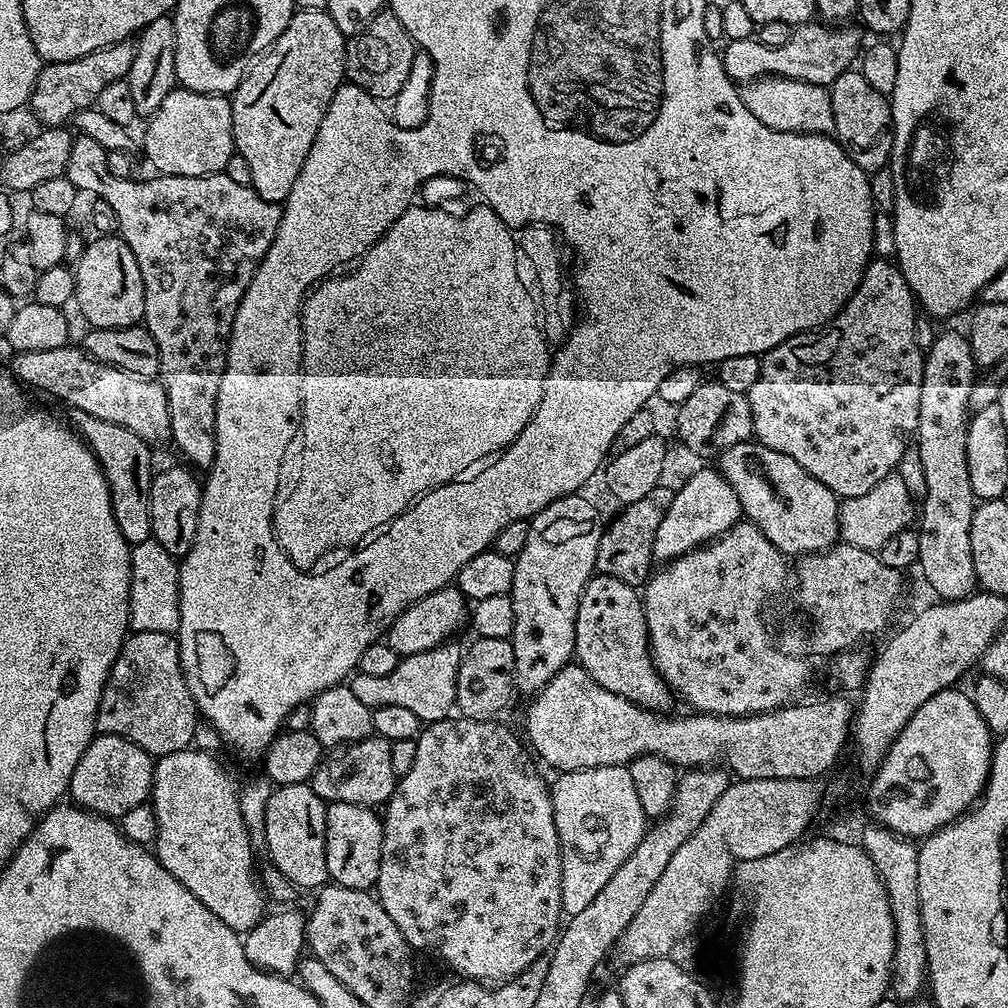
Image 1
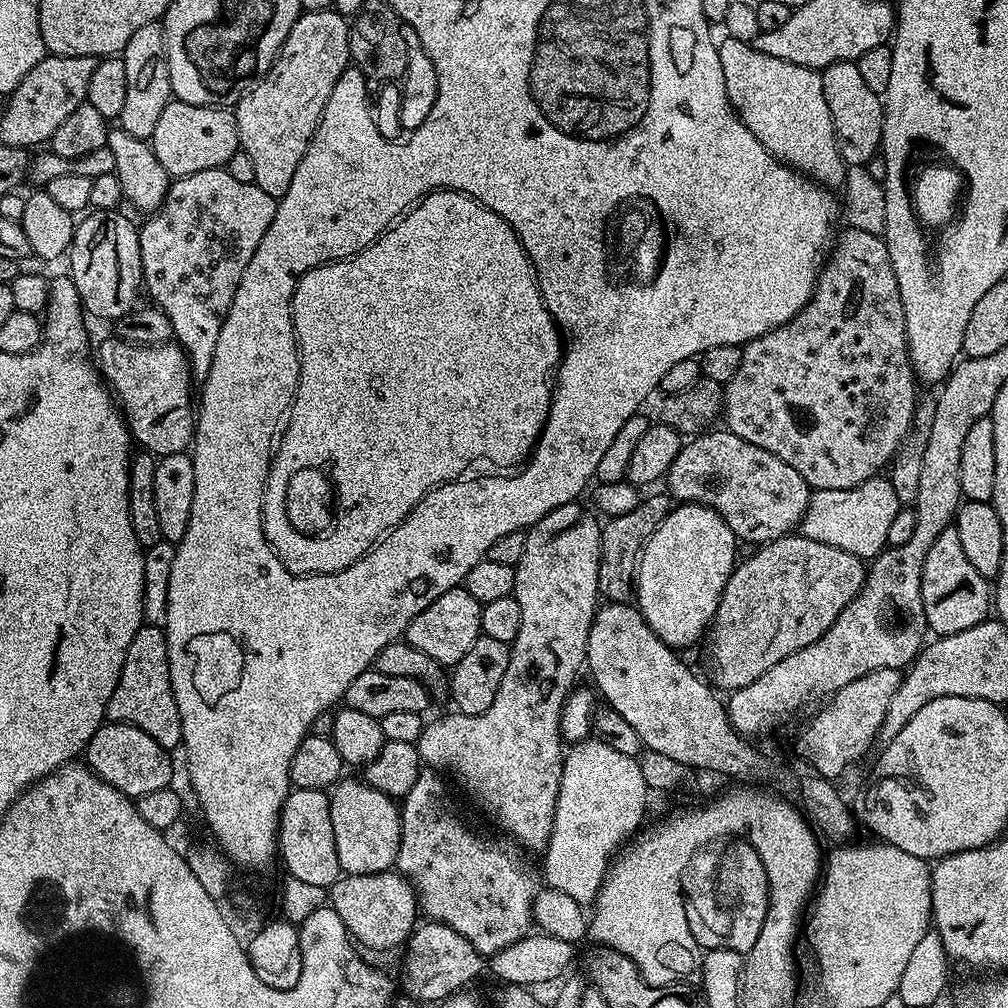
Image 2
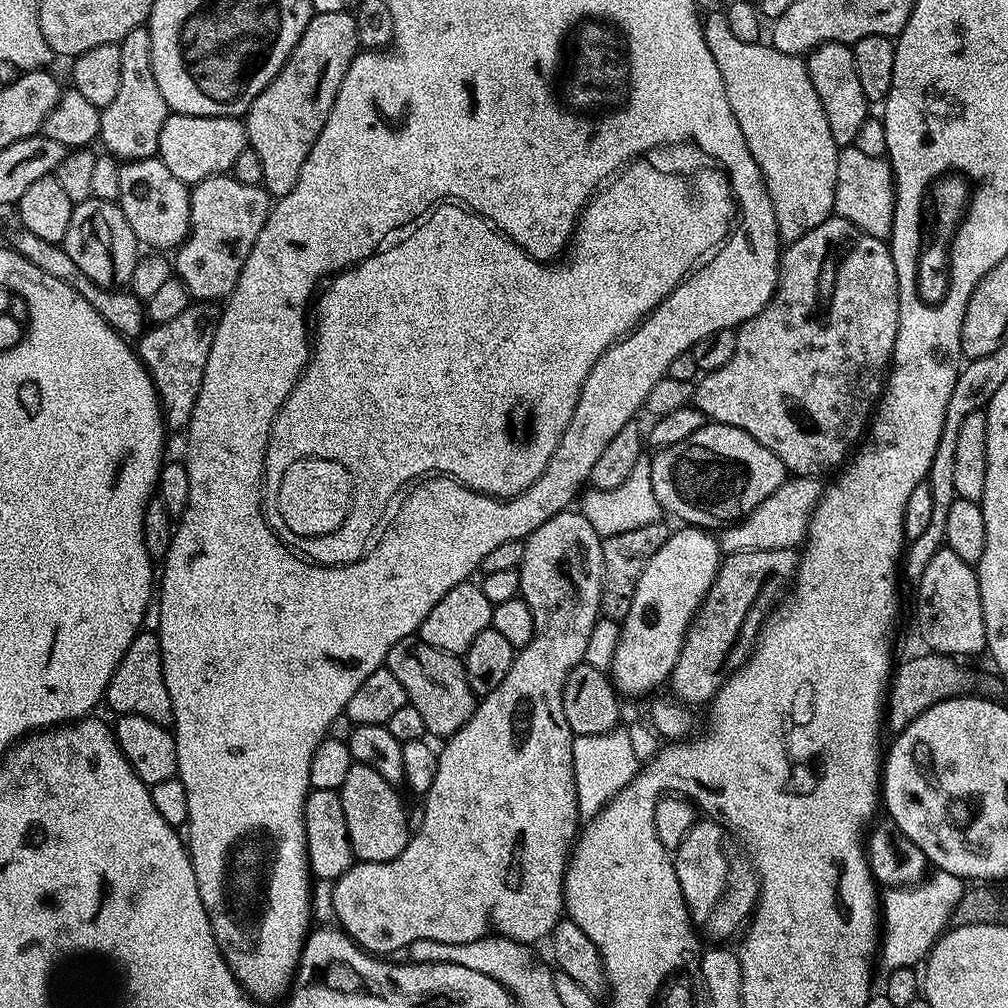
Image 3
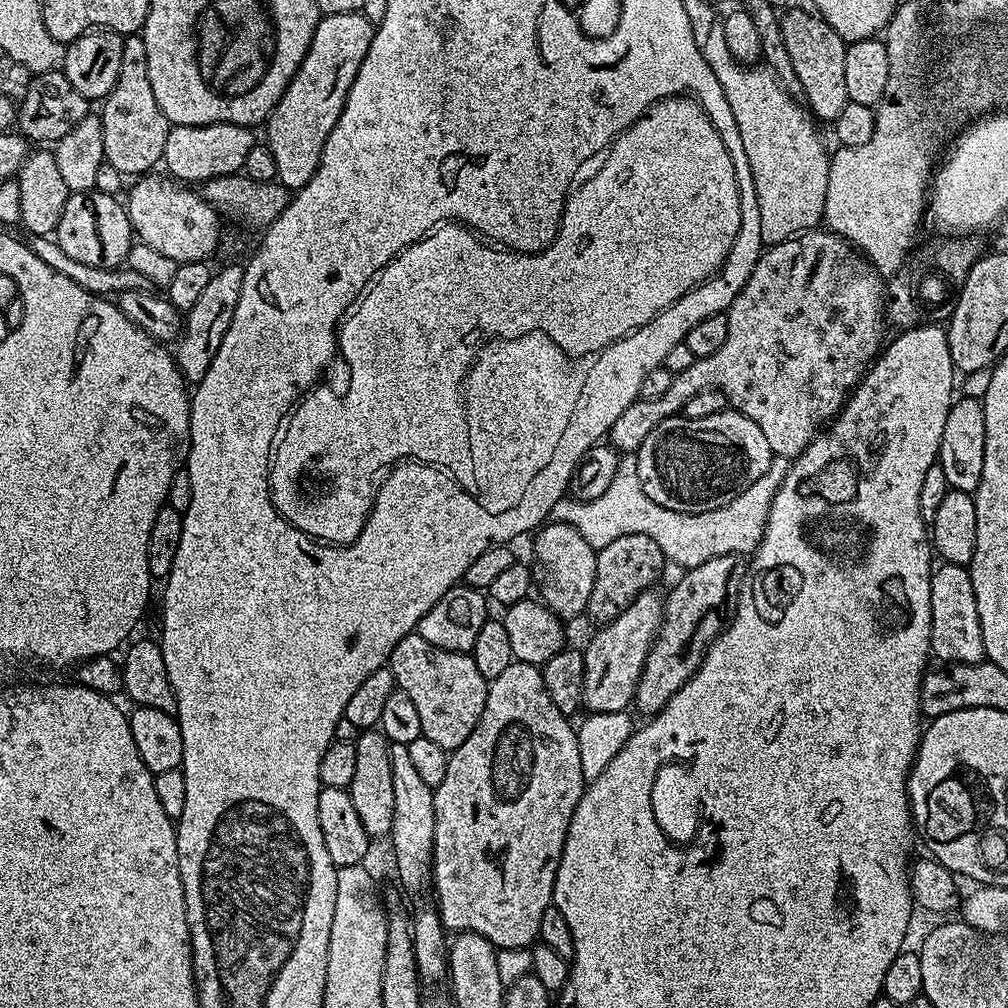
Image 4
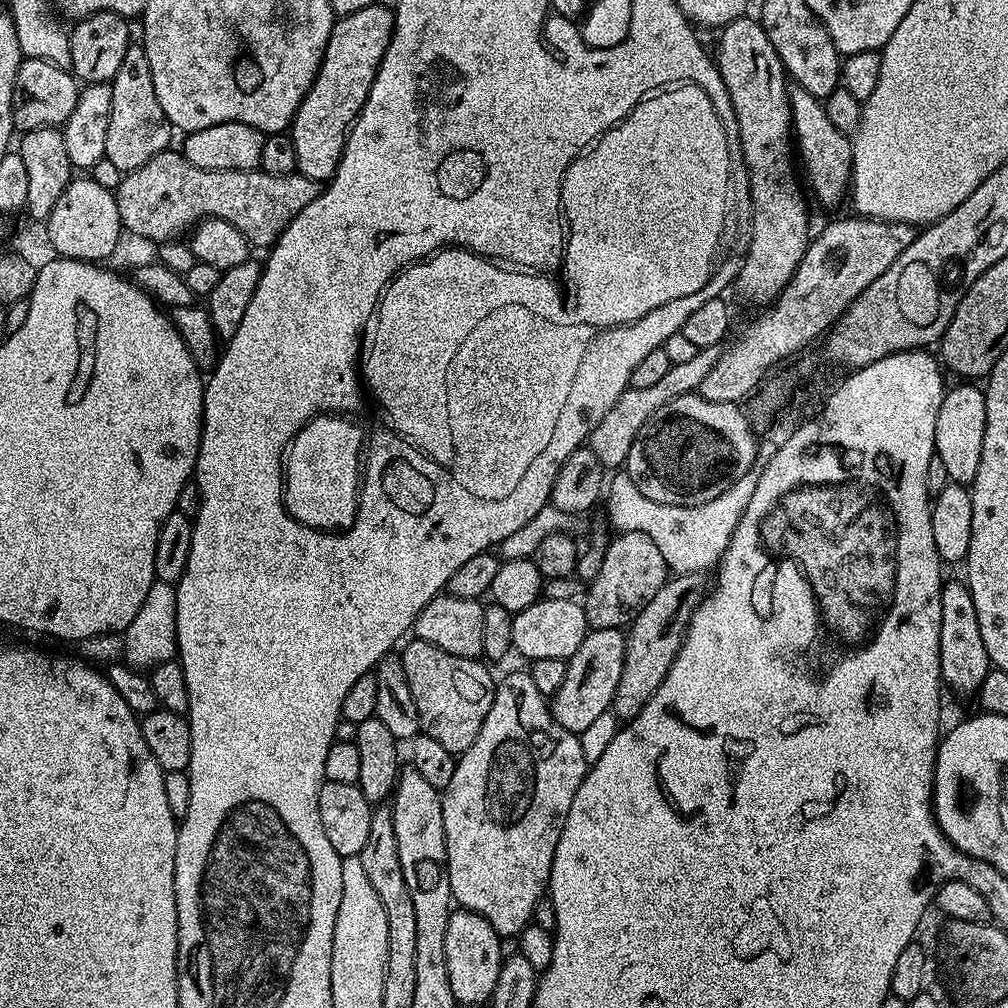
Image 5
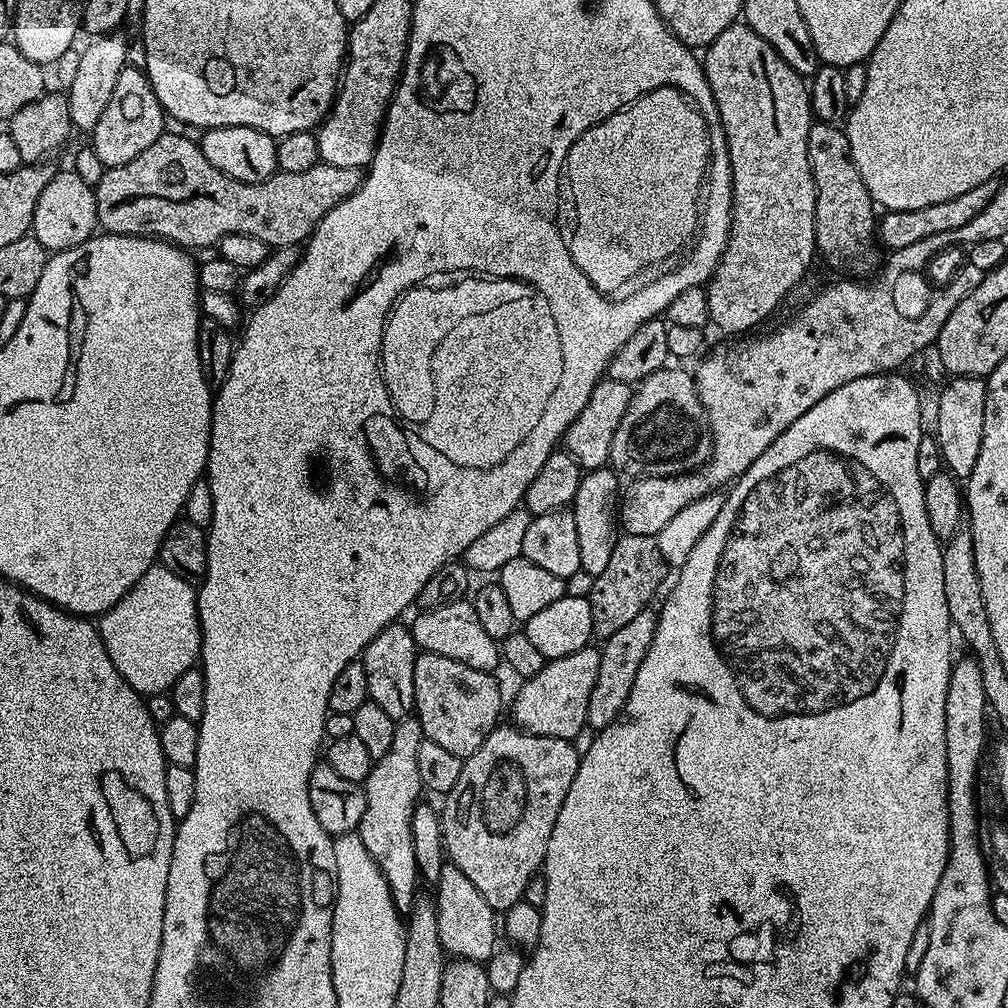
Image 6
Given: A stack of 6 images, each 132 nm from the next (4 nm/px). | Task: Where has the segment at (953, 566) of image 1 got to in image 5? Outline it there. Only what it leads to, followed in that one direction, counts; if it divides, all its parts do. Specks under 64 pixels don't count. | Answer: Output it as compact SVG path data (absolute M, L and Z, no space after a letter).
M963 579L952 580L940 590L942 598L942 630L940 631L940 679L956 692L979 693L980 686L990 671L986 654L986 642L982 642L982 630L978 630L978 610L974 610L974 598Z

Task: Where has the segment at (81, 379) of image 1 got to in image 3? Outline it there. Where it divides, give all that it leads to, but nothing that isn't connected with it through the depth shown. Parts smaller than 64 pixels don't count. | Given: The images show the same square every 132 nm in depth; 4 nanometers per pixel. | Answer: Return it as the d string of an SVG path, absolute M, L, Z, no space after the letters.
M192 302L178 318L171 322L149 327L138 340L138 355L146 366L150 378L160 395L160 407L169 429L187 429L194 414L194 402L198 402L198 390L202 390L202 378L206 374L206 358L210 358L210 346L214 342L216 322L221 309L212 302Z

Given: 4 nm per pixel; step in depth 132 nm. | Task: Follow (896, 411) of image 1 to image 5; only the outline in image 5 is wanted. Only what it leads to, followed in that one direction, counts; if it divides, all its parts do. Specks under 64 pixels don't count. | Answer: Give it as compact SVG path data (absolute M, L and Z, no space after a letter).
M719 347L701 348L694 354L694 358L688 359L687 362L672 364L670 370L666 370L665 376L658 382L653 382L649 388L629 386L620 395L618 402L614 402L614 406L610 406L606 418L602 418L602 422L598 422L598 426L594 426L590 437L592 452L598 454L605 469L620 470L627 465L630 446L634 442L638 430L642 430L642 426L651 418L654 410L666 406L666 402L670 402L674 398L685 396L687 392L696 392L700 387L702 378L706 378L706 374L710 374L710 370L714 367L714 362L718 362L720 353Z

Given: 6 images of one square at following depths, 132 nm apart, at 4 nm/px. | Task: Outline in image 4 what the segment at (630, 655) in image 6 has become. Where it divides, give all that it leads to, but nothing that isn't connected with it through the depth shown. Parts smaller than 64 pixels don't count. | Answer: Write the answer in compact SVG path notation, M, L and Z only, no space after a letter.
M739 555L719 556L710 558L710 562L702 562L696 568L689 568L683 573L684 576L672 589L664 600L664 618L660 621L660 629L656 632L656 641L648 651L648 657L644 663L642 674L638 678L634 708L645 712L645 717L651 718L660 712L686 686L688 679L700 668L704 661L704 654L713 640L720 635L726 621L735 613L736 602L740 599L740 590L746 580L746 564Z

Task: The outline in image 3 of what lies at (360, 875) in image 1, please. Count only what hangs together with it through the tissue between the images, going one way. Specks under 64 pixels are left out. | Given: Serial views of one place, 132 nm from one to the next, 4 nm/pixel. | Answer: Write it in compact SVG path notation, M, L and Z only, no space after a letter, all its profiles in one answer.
M353 762L346 770L346 782L339 786L342 798L342 814L346 814L346 830L350 838L352 855L357 861L390 862L396 860L402 850L406 850L410 839L408 816L400 801L397 789L378 770L365 764Z

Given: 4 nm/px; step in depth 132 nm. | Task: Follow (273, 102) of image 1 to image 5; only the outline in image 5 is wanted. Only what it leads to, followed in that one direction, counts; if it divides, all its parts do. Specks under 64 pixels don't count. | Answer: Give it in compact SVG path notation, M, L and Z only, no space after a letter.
M379 2L366 6L366 10L341 16L333 23L330 42L326 42L318 74L302 98L290 125L296 172L299 175L317 182L331 181L344 153L348 131L352 129L352 124L370 94L378 66L390 46L395 25L393 9L384 8Z

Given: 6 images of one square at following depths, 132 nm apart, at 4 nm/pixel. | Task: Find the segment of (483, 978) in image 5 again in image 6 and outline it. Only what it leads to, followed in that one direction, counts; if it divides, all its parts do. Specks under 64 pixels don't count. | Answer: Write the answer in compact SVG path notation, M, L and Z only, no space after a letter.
M445 862L442 866L434 888L438 938L442 938L445 953L457 960L487 962L498 947L498 916L490 902L486 902L474 882L470 882L470 878L466 878L466 874L462 874L462 870L451 862Z

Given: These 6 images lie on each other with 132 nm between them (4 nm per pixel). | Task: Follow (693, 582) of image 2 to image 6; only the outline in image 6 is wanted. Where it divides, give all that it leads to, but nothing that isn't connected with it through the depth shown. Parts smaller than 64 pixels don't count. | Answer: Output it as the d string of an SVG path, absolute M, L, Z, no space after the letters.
M589 646L545 663L538 674L527 677L512 700L512 716L515 727L530 736L549 736L575 741L579 732L586 727L586 706L590 706L590 690L598 678L600 648Z

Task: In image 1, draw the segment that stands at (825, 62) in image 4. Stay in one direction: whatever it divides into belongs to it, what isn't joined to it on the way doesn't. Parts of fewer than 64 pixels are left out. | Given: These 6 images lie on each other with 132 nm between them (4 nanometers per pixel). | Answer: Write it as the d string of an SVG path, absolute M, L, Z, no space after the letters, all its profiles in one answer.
M858 70L841 74L830 85L834 110L834 136L844 152L866 174L889 167L892 158L892 105L889 97L878 94Z

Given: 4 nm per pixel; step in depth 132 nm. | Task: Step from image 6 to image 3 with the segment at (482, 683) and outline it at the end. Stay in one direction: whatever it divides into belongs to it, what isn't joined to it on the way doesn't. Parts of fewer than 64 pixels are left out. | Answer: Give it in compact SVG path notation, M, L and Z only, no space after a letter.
M404 634L396 639L394 646L390 646L386 666L390 674L402 682L402 690L406 690L409 704L418 710L418 714L422 714L424 731L429 737L453 736L472 716L478 697L470 690L461 657L434 650L434 646L422 642L419 635Z

